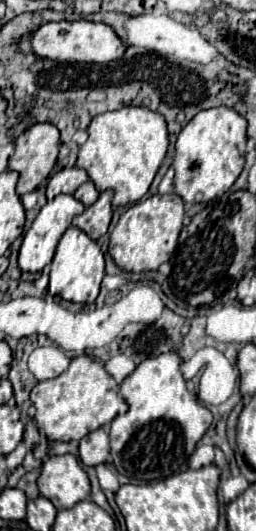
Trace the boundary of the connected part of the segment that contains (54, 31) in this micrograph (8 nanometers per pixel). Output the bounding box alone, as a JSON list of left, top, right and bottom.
[19,20,125,62]

